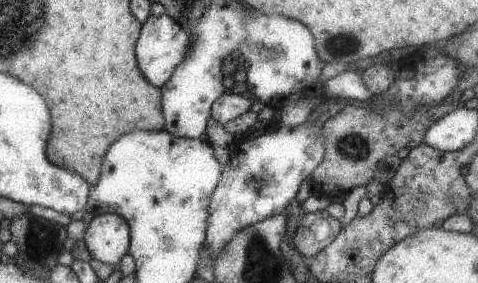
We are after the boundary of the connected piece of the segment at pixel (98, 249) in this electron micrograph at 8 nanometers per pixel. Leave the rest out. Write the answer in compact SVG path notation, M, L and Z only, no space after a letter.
M100 214L87 226L84 241L94 259L114 267L129 253L132 233L125 218Z

